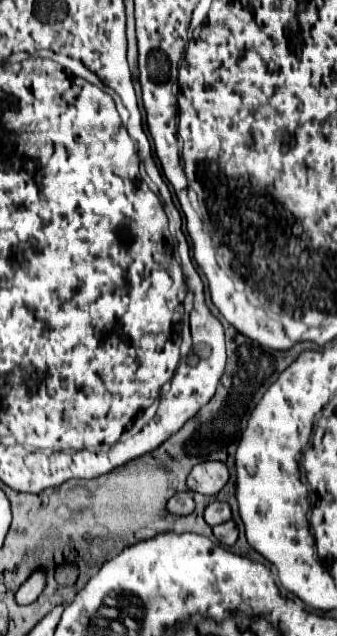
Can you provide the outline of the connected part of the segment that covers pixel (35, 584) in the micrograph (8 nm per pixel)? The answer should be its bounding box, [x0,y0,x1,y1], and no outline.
[16,573,46,605]

